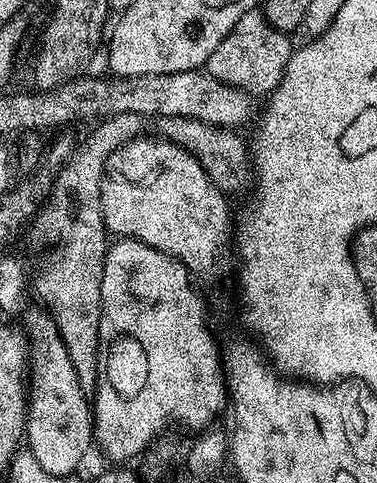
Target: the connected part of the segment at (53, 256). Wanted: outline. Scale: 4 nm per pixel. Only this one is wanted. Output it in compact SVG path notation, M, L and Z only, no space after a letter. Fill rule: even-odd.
M121 112L120 114L114 114L111 118L102 119L98 123L99 126L91 135L87 138L87 143L83 147L76 149L74 153L68 157L65 165L58 171L59 179L55 182L55 191L50 194L46 199L47 207L43 211L40 209L38 213L34 215L33 225L30 227L31 234L39 242L44 242L47 246L52 246L52 250L48 252L47 267L43 270L43 280L39 284L39 294L43 297L42 305L46 307L52 318L59 324L59 335L61 340L65 344L65 352L69 352L69 360L73 360L73 368L77 372L77 376L80 380L80 386L83 391L91 392L95 389L95 382L99 379L99 325L101 324L101 308L103 307L103 301L101 300L101 276L103 275L103 269L105 268L105 256L107 255L107 248L109 245L109 231L107 225L103 223L103 209L101 208L101 184L103 183L103 175L107 173L107 161L109 156L113 156L113 152L120 150L126 142L133 141L134 138L140 137L144 133L143 124L145 124L145 118L140 114L134 114L133 112Z

